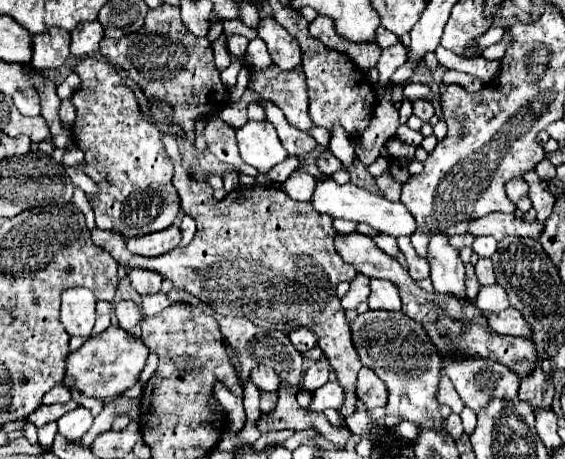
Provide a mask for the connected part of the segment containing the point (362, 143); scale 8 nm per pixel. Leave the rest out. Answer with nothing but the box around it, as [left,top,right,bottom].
[356,87,398,165]

